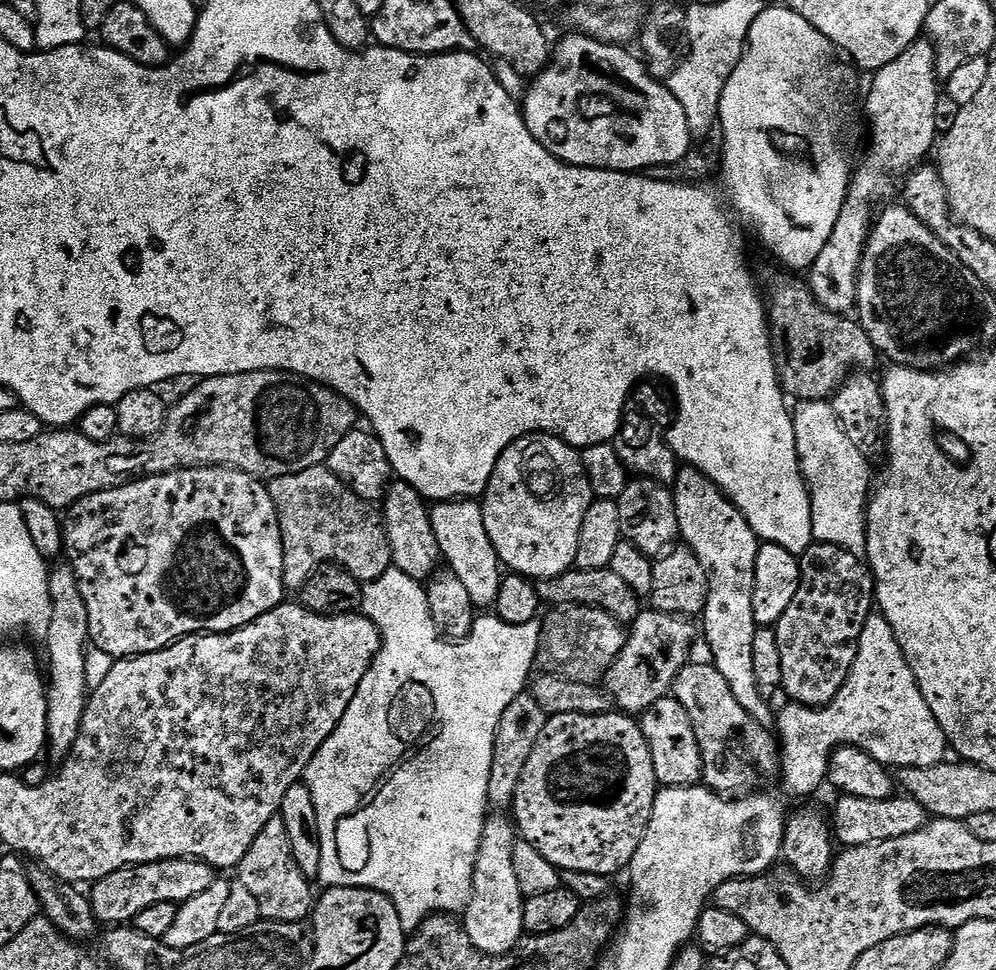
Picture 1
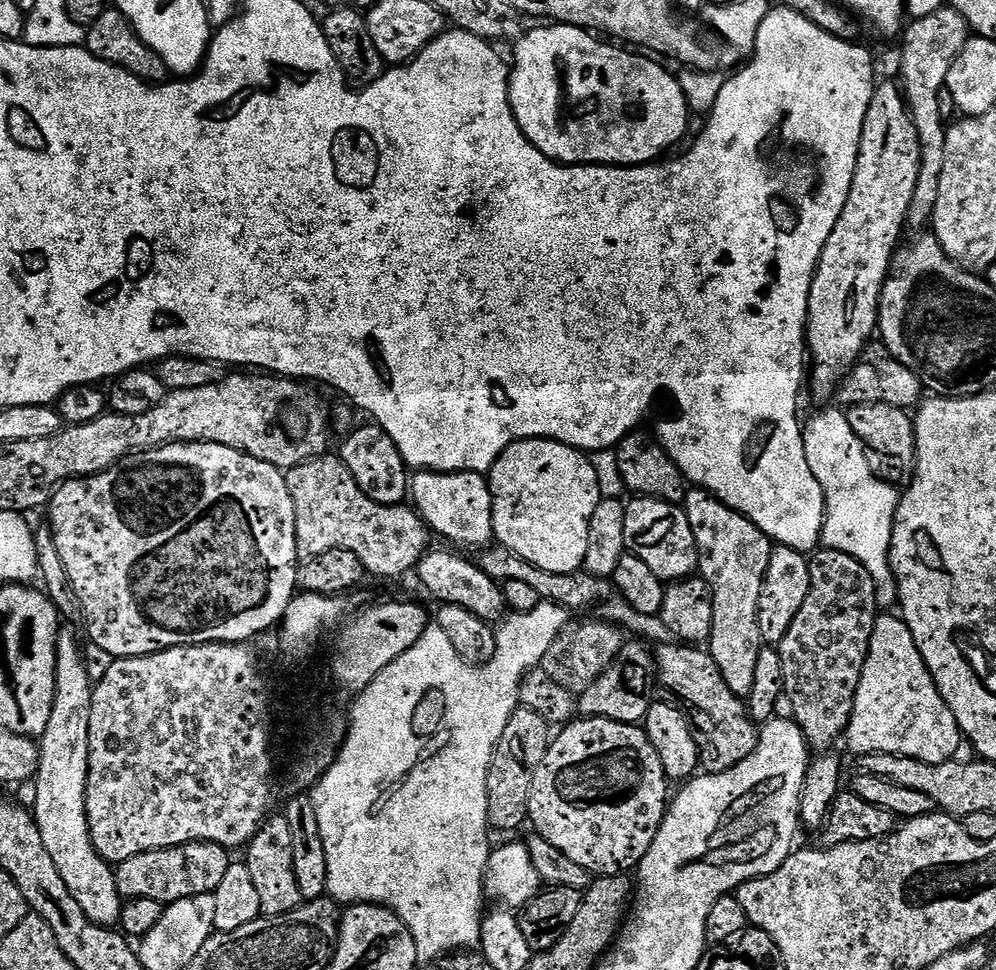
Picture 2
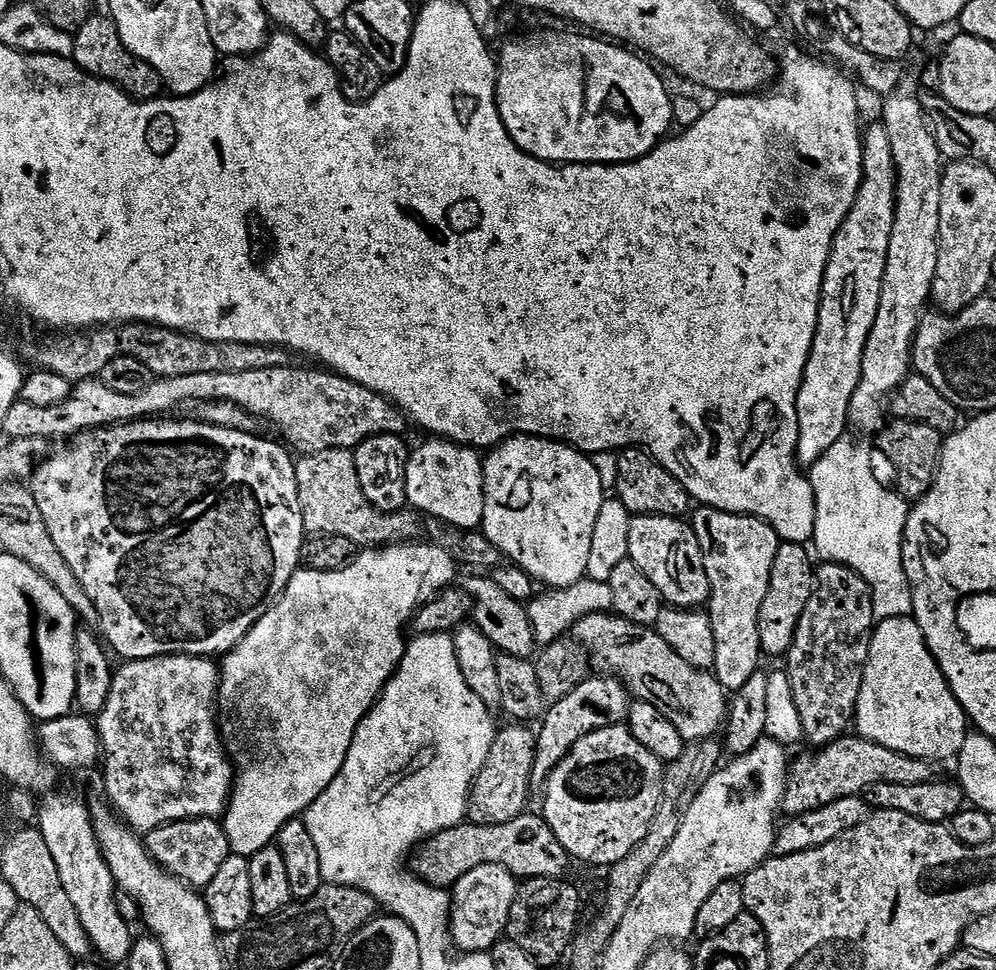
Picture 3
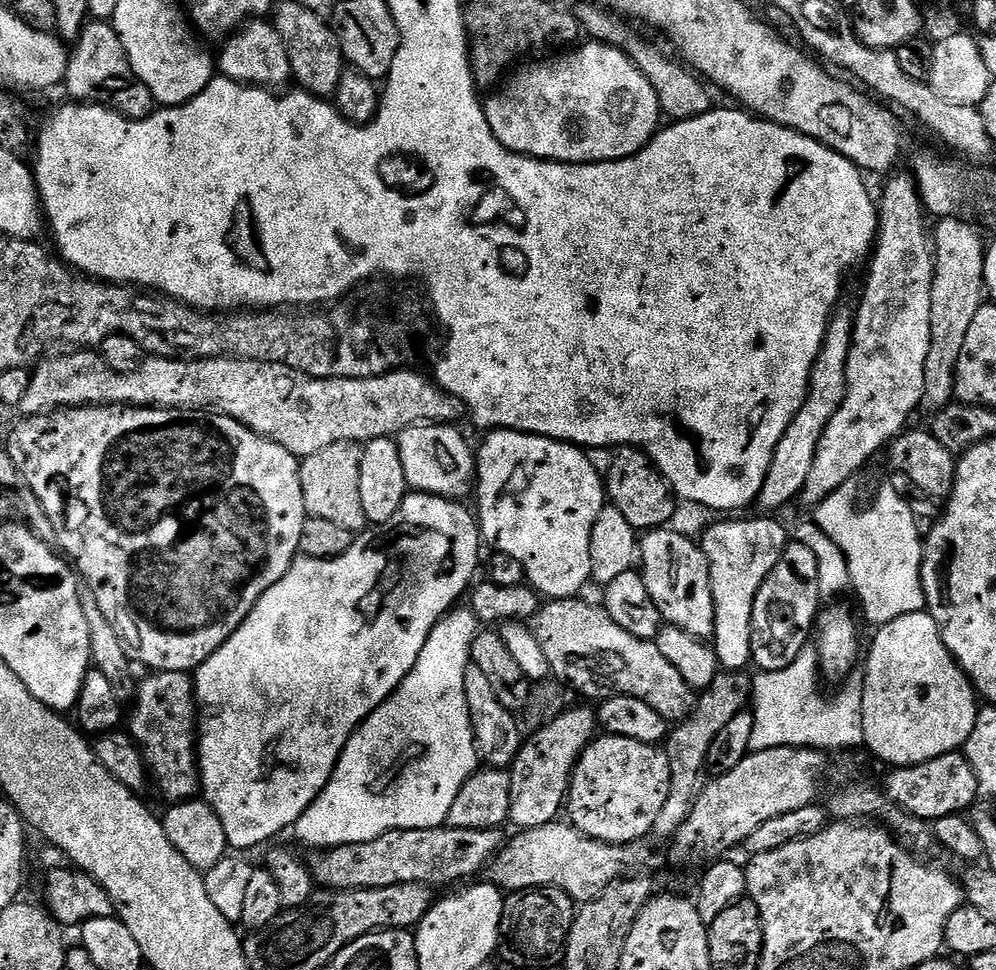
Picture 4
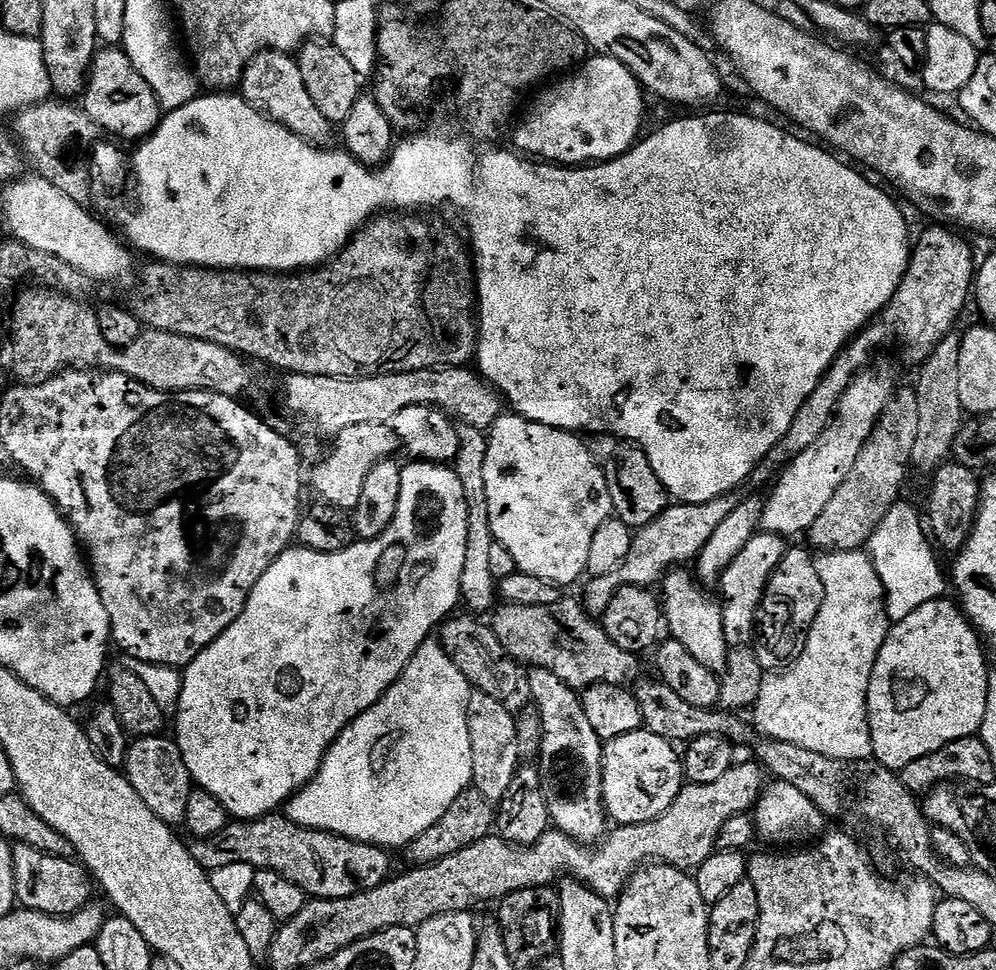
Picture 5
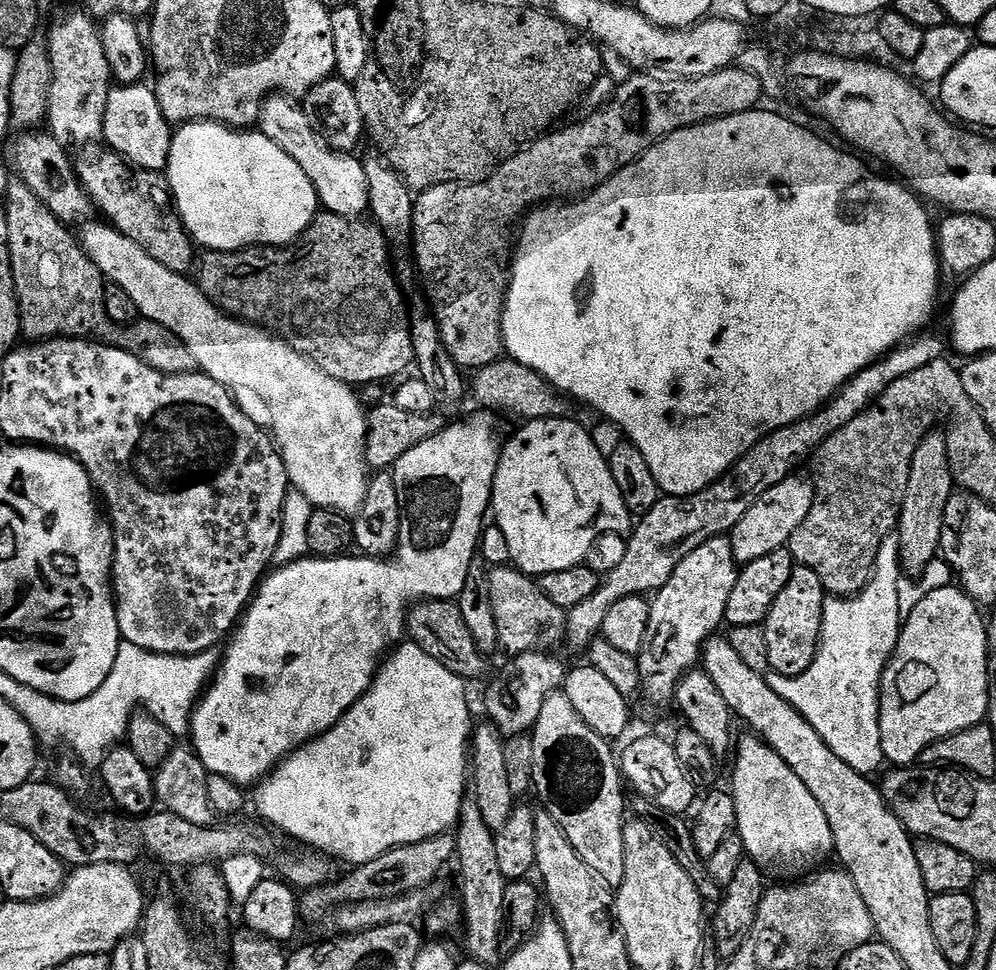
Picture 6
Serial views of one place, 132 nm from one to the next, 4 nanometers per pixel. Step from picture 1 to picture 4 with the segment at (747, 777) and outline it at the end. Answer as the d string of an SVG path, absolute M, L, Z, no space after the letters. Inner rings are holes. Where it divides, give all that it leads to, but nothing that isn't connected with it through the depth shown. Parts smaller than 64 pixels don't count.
M584 598L548 600L532 615L534 638L546 653L552 676L569 689L603 702L615 696L629 696L654 706L669 722L688 719L694 707L694 689L678 674L677 668L658 650L655 640L626 634L599 603L587 604Z

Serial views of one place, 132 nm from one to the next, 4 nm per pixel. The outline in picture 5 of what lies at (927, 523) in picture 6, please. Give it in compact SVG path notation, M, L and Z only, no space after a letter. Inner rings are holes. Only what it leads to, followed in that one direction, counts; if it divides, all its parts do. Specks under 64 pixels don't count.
M947 336L924 363L919 365L920 377L914 383L918 398L918 438L914 438L911 467L935 470L949 463L956 447L960 425L965 423L966 413L958 398L958 354L960 353L960 336Z

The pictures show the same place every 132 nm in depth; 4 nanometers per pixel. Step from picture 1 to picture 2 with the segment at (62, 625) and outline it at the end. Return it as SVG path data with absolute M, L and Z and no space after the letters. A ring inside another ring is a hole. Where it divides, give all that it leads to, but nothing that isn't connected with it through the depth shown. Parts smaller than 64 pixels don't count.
M61 631L56 638L56 689L54 690L54 706L50 710L50 722L46 722L46 730L38 740L40 762L36 765L35 782L38 786L38 800L31 805L30 811L36 818L36 825L42 834L42 843L50 858L54 858L54 866L58 866L58 874L62 874L62 882L66 882L66 890L74 894L74 902L82 906L86 918L95 924L116 926L120 922L122 897L116 885L116 873L113 865L103 860L90 838L90 826L86 814L86 782L88 781L88 759L90 758L90 702L94 687L93 677L88 677L88 668L84 665L84 656L80 653L80 644L68 633Z

